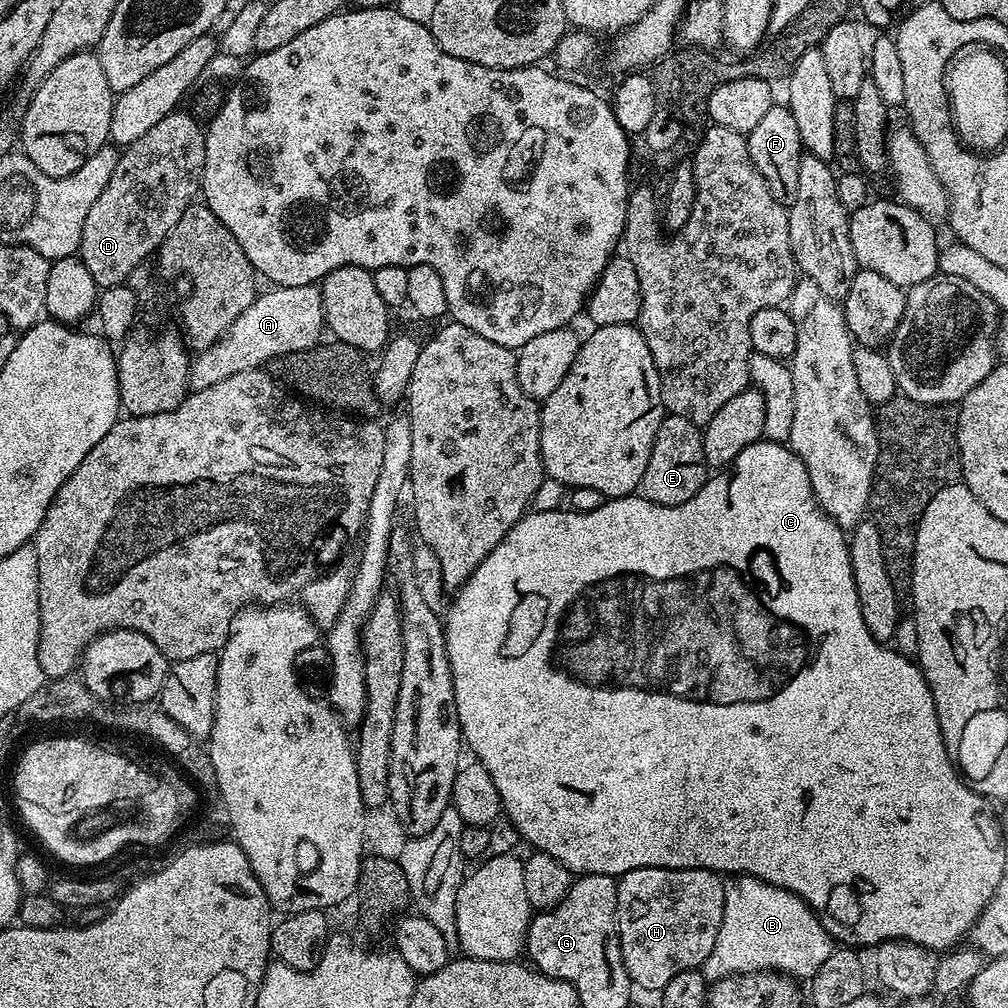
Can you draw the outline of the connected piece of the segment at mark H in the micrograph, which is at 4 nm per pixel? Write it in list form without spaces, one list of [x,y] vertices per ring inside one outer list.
[[[639,868],[630,870],[616,881],[616,933],[620,936],[620,949],[628,976],[637,989],[645,988],[652,994],[682,970],[700,968],[710,958],[724,913],[724,889],[721,873],[705,868]]]

